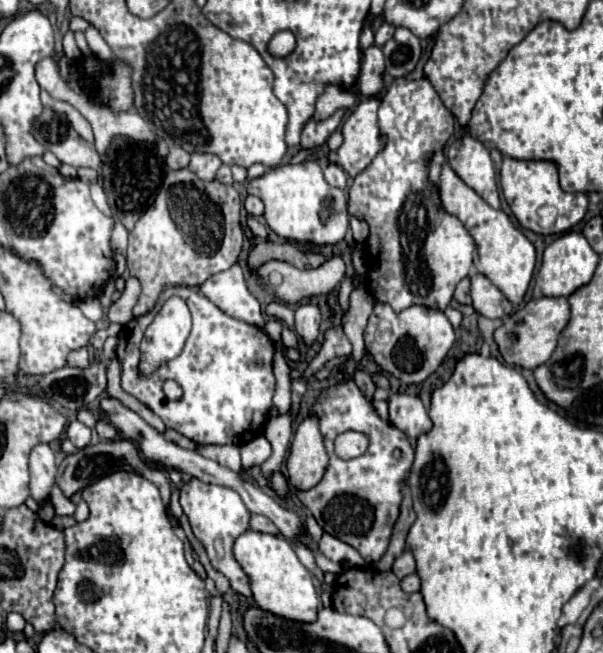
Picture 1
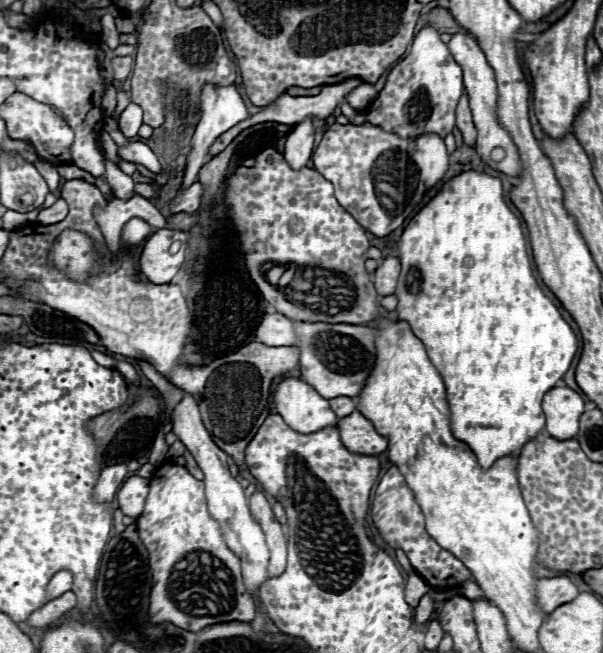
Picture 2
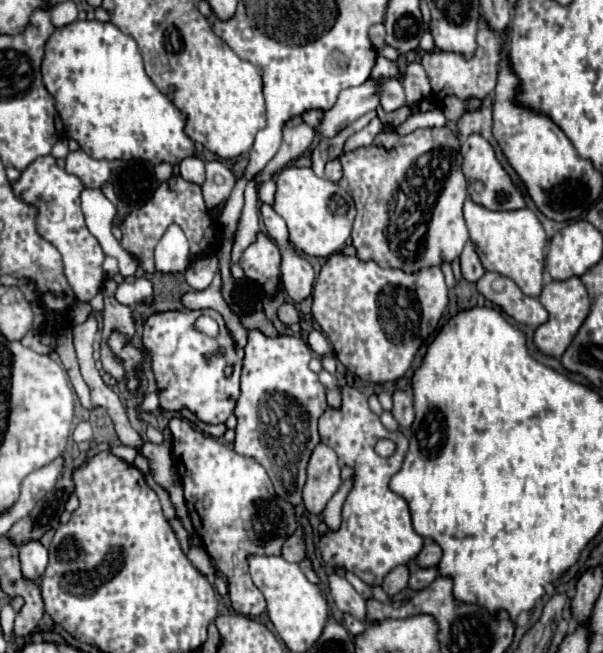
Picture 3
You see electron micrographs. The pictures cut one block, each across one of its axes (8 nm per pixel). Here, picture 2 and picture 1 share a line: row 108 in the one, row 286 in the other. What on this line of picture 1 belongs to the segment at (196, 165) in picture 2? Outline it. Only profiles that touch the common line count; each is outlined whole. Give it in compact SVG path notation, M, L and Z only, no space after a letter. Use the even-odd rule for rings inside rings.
M234 264L232 268L224 270L224 272L210 276L200 286L200 292L228 316L254 324L258 328L264 326L264 316L262 316L260 304L248 292L242 268L238 264Z

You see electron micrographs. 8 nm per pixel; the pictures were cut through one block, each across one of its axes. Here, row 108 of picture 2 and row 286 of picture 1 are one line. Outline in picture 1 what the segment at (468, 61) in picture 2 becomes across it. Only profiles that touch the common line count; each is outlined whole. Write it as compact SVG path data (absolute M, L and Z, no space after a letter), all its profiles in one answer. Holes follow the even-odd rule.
M482 274L472 276L472 306L486 318L504 318L514 306L512 302Z

